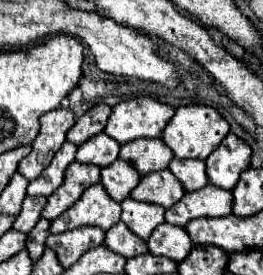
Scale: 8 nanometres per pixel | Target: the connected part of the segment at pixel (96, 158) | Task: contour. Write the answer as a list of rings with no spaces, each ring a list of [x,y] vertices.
[[[101,132],[79,146],[77,160],[85,162],[85,164],[95,164],[95,166],[109,166],[111,162],[117,160],[119,148],[121,146],[117,140],[113,140],[105,132]]]

